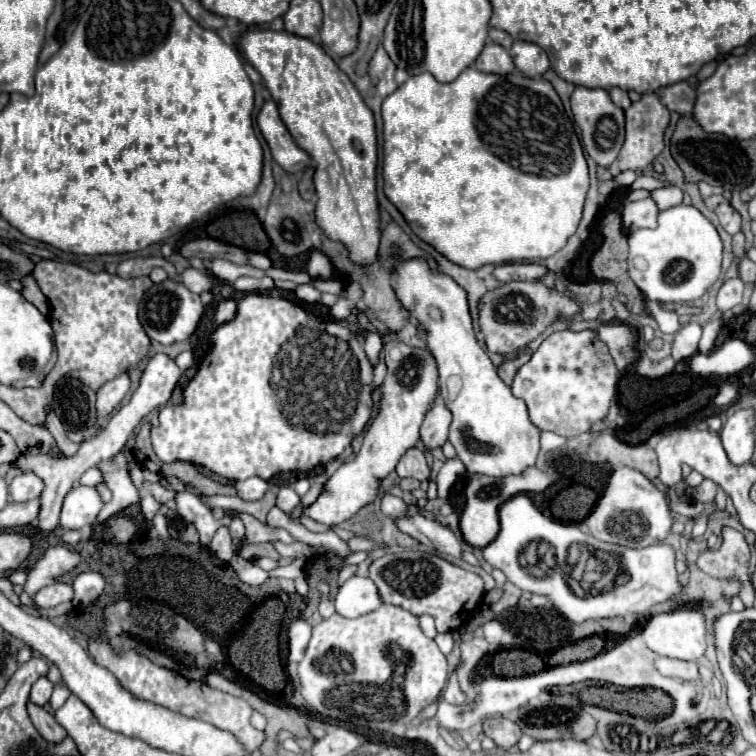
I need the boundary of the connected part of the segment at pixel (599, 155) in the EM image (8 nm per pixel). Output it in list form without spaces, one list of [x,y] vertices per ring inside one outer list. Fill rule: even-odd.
[[[576,87],[572,97],[572,113],[574,121],[582,131],[582,145],[586,153],[602,167],[608,167],[620,153],[620,147],[624,143],[624,111],[612,103],[606,89],[588,89],[588,87]]]

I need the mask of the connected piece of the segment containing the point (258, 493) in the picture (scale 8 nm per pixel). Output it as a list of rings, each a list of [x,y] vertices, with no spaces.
[[[250,477],[246,481],[238,481],[234,487],[238,491],[238,497],[242,497],[244,501],[256,501],[268,493],[270,483],[260,479],[260,477]]]

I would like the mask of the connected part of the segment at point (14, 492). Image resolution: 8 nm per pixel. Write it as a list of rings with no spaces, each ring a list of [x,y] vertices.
[[[22,473],[10,481],[8,491],[10,491],[10,499],[18,503],[18,501],[28,501],[32,497],[40,497],[42,487],[44,483],[40,477],[36,477],[34,473]]]

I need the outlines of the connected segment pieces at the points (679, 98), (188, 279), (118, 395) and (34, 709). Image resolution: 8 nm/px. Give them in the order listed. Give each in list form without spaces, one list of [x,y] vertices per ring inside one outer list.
[[[680,81],[680,83],[658,89],[658,97],[670,111],[676,111],[678,115],[690,115],[694,109],[696,91],[688,83]]]
[[[188,267],[184,273],[182,273],[182,283],[194,291],[194,293],[204,293],[204,291],[210,291],[214,287],[214,277],[206,275],[204,271],[200,269],[192,269]]]
[[[120,373],[118,377],[114,377],[112,381],[106,381],[100,389],[98,389],[98,401],[96,401],[96,409],[98,409],[98,417],[106,417],[110,415],[120,401],[124,399],[124,395],[130,389],[130,379],[128,373]]]
[[[28,701],[26,707],[28,707],[28,715],[30,715],[34,727],[38,729],[38,733],[40,733],[46,741],[62,741],[62,739],[66,737],[64,727],[60,727],[60,725],[56,723],[54,715],[52,715],[48,709],[44,709],[44,707],[40,707],[40,705],[34,705],[32,701]]]

